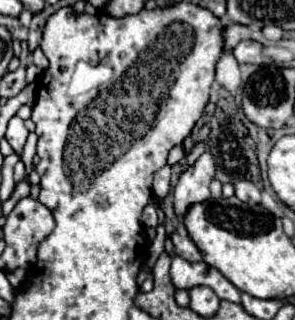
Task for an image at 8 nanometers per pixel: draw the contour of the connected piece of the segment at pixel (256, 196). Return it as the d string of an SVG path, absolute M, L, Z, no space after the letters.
M247 180L235 184L235 196L243 202L255 202L255 204L261 202L261 190L253 182L247 182Z

